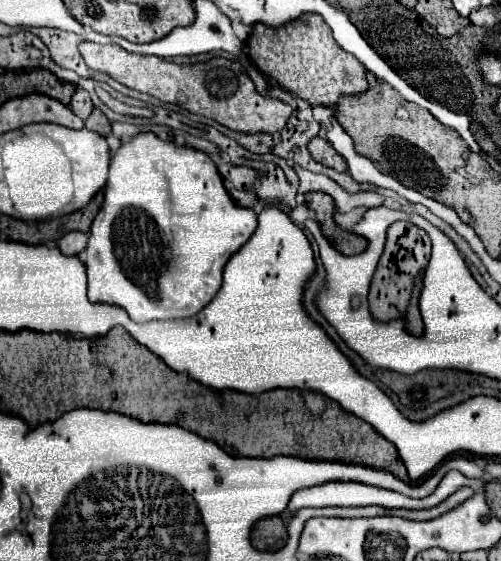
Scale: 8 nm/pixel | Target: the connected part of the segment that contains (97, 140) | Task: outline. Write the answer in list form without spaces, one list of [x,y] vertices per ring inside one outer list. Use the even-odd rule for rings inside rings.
[[[37,124],[31,130],[41,130],[41,134],[49,134],[49,138],[53,138],[55,142],[61,142],[61,146],[69,150],[69,160],[73,164],[73,182],[75,182],[73,202],[69,202],[69,214],[81,210],[107,184],[107,174],[109,174],[109,164],[111,164],[111,150],[107,146],[107,140],[87,128],[71,130],[57,124]]]

